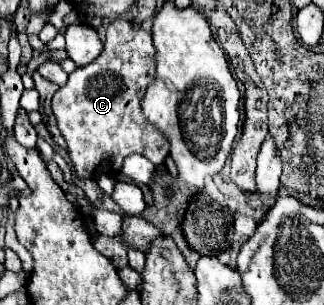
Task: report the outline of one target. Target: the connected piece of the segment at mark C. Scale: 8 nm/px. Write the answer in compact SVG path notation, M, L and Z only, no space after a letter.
M116 19L108 25L104 51L98 59L74 71L68 83L56 91L52 113L68 143L68 155L78 177L96 181L104 173L116 175L124 157L132 153L144 155L154 165L164 163L170 145L156 127L144 121L140 111L140 99L154 79L154 55L156 49L148 31L134 31L130 21Z

